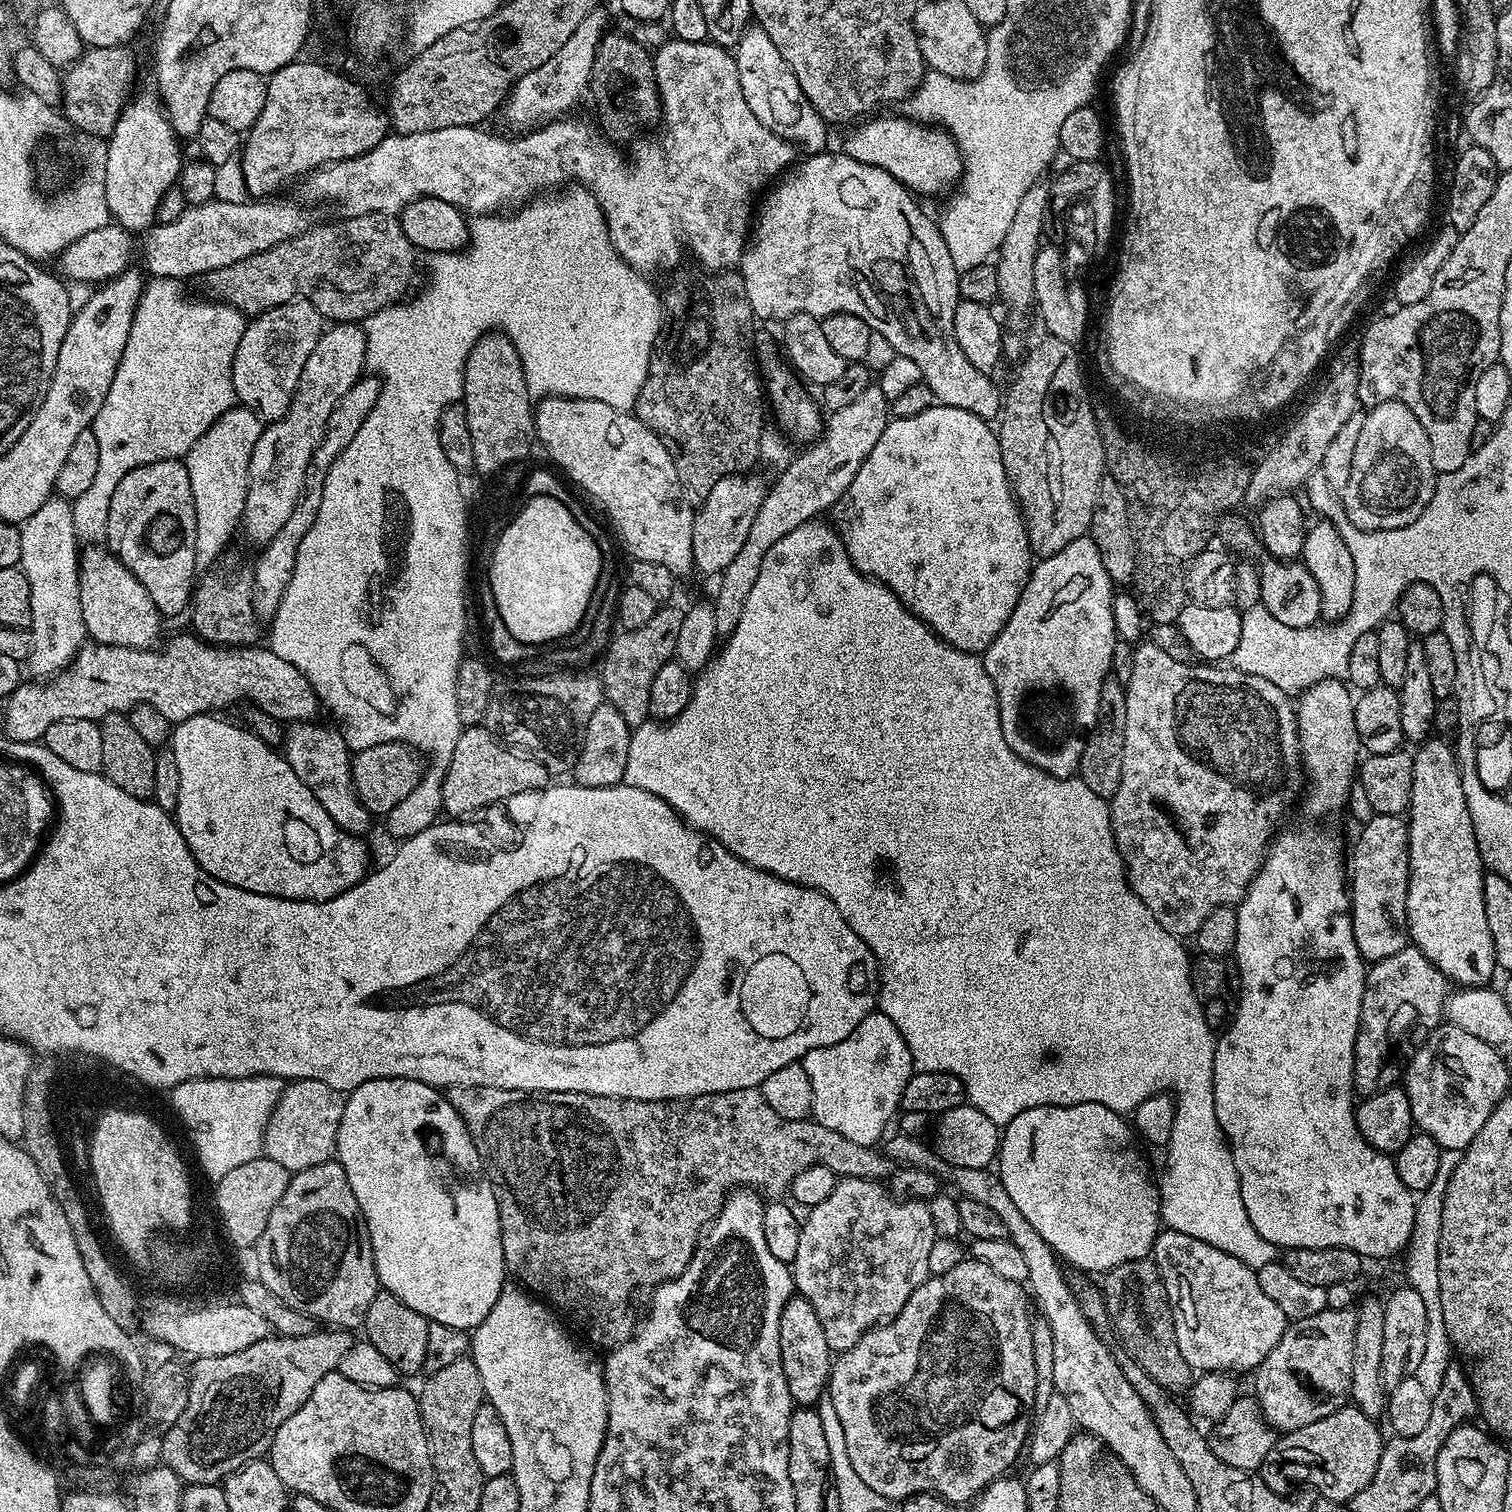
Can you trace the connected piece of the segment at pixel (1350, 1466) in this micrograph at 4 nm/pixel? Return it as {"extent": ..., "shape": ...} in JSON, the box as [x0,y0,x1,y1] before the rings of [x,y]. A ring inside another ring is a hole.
{"extent":[1263,1406,1386,1502],"shape":[[[1345,1406],[1326,1418],[1318,1418],[1318,1422],[1310,1422],[1310,1426],[1283,1433],[1264,1459],[1263,1471],[1270,1490],[1288,1494],[1297,1486],[1307,1486],[1337,1502],[1354,1498],[1354,1494],[1374,1478],[1374,1470],[1378,1470],[1382,1458],[1386,1440],[1380,1437],[1380,1428],[1376,1424],[1379,1423],[1362,1414],[1362,1410]]]}

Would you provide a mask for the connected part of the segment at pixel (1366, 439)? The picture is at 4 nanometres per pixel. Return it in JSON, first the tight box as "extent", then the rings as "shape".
{"extent":[1342,400,1437,532],"shape":[[[1384,400],[1365,411],[1365,422],[1359,431],[1350,467],[1350,480],[1342,491],[1344,513],[1348,515],[1350,522],[1354,522],[1354,526],[1367,532],[1410,526],[1410,522],[1414,522],[1414,518],[1418,518],[1418,514],[1426,510],[1436,489],[1437,475],[1436,467],[1432,465],[1426,430],[1414,410],[1404,400]]]}

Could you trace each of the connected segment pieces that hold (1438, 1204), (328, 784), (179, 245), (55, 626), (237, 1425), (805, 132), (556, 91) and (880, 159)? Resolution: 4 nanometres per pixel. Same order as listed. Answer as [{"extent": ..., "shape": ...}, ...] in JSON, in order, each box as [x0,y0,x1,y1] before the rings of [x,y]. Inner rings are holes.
[{"extent":[1404,1149,1463,1395],"shape":[[[1441,1149],[1438,1160],[1437,1177],[1430,1186],[1417,1197],[1414,1230],[1404,1258],[1406,1258],[1407,1285],[1420,1293],[1426,1305],[1426,1345],[1424,1351],[1418,1354],[1416,1368],[1412,1374],[1418,1378],[1418,1382],[1425,1387],[1426,1392],[1436,1395],[1442,1379],[1445,1378],[1445,1370],[1452,1363],[1452,1347],[1449,1336],[1446,1334],[1445,1318],[1442,1313],[1441,1292],[1438,1286],[1438,1242],[1441,1236],[1442,1206],[1445,1204],[1446,1188],[1449,1186],[1450,1176],[1454,1172],[1454,1166],[1458,1166],[1463,1156],[1462,1150]]]},{"extent":[282,722,374,837],"shape":[[[296,722],[287,729],[282,745],[282,755],[298,778],[318,798],[322,810],[334,818],[334,822],[351,836],[363,837],[364,831],[374,823],[371,812],[362,806],[352,785],[352,761],[343,731],[323,728],[320,722]]]},{"extent":[143,198,310,282],"shape":[[[213,198],[207,200],[205,204],[188,206],[180,218],[153,224],[143,233],[145,268],[143,271],[152,278],[188,282],[191,276],[203,278],[210,270],[232,266],[242,258],[250,258],[250,254],[270,250],[270,246],[278,246],[278,242],[294,238],[307,230],[310,226],[307,210],[300,204],[286,204],[276,199],[278,198],[256,198],[248,202],[252,204],[247,204],[243,199],[237,203],[229,203]]]},{"extent":[19,494,86,678],"shape":[[[54,494],[20,528],[22,554],[19,569],[30,586],[32,649],[26,668],[36,678],[51,678],[72,663],[76,652],[86,643],[82,602],[80,601],[80,554],[74,514],[69,501]]]},{"extent":[160,1326,354,1485],"shape":[[[324,1326],[305,1336],[281,1336],[279,1334],[270,1334],[262,1342],[254,1342],[254,1346],[246,1346],[246,1350],[238,1350],[238,1354],[199,1357],[199,1359],[193,1363],[196,1365],[191,1365],[190,1368],[188,1401],[186,1402],[185,1412],[182,1414],[178,1423],[180,1444],[165,1443],[163,1447],[161,1447],[160,1460],[162,1461],[163,1467],[174,1470],[174,1474],[178,1474],[178,1478],[184,1481],[185,1485],[220,1484],[232,1472],[238,1471],[250,1461],[267,1457],[272,1447],[272,1443],[274,1442],[274,1434],[278,1434],[278,1426],[282,1426],[282,1422],[286,1422],[286,1418],[290,1418],[290,1414],[294,1414],[294,1410],[298,1410],[298,1406],[302,1406],[302,1402],[306,1402],[306,1398],[310,1398],[310,1390],[314,1390],[314,1386],[318,1386],[318,1382],[322,1382],[322,1378],[326,1378],[326,1374],[330,1374],[339,1369],[342,1357],[350,1351],[352,1343],[354,1343],[354,1336],[349,1329]]]},{"extent":[734,26,829,153],"shape":[[[759,26],[745,28],[736,44],[734,55],[738,66],[738,82],[742,86],[742,98],[746,98],[746,106],[750,106],[754,118],[758,118],[762,126],[766,126],[783,140],[790,141],[797,149],[805,148],[805,153],[825,151],[829,147],[829,125],[820,117],[806,94],[802,94],[798,78],[794,78],[786,58],[778,54],[778,46],[770,42],[770,34],[766,34],[766,30]]]},{"extent":[502,10,609,126],"shape":[[[597,10],[582,18],[578,30],[570,34],[569,40],[562,45],[562,50],[558,50],[558,54],[554,54],[554,58],[549,58],[543,66],[538,66],[538,70],[530,70],[530,74],[526,74],[515,84],[502,105],[502,112],[514,123],[536,126],[549,118],[561,117],[567,113],[564,112],[567,108],[572,108],[579,102],[583,92],[585,95],[589,91],[594,54],[609,27],[608,20],[602,13],[603,11]]]},{"extent":[843,116,964,196],"shape":[[[884,116],[881,120],[868,118],[860,122],[865,122],[865,124],[857,123],[855,125],[857,128],[844,140],[843,155],[854,158],[863,164],[878,166],[882,170],[886,170],[886,174],[890,174],[913,194],[921,192],[924,196],[936,196],[939,192],[947,193],[959,181],[960,174],[964,170],[964,159],[960,156],[960,147],[943,127],[929,126],[927,123],[901,116]]]}]

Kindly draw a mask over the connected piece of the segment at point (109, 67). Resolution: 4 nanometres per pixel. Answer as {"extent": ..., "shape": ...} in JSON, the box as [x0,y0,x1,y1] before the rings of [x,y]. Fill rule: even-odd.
{"extent":[62,46,136,138],"shape":[[[124,46],[89,47],[62,76],[62,111],[73,129],[92,138],[111,136],[136,84],[136,60]],[[132,92],[132,93],[131,93]],[[129,95],[129,96],[128,96]],[[101,136],[101,137],[100,137]]]}

